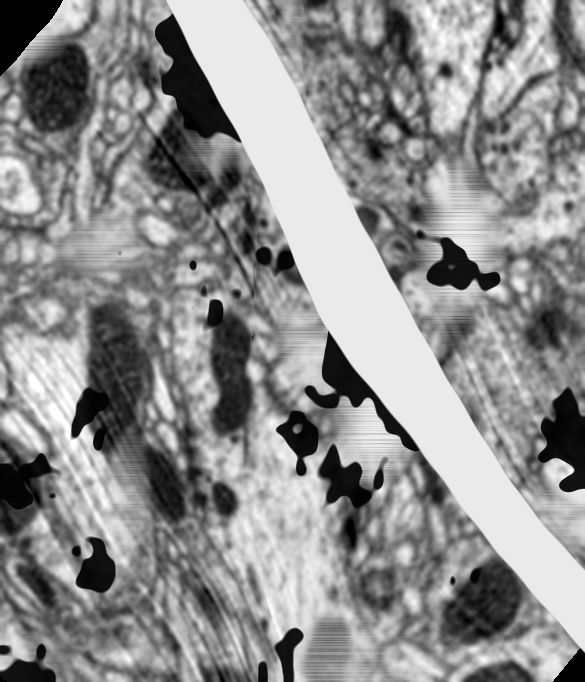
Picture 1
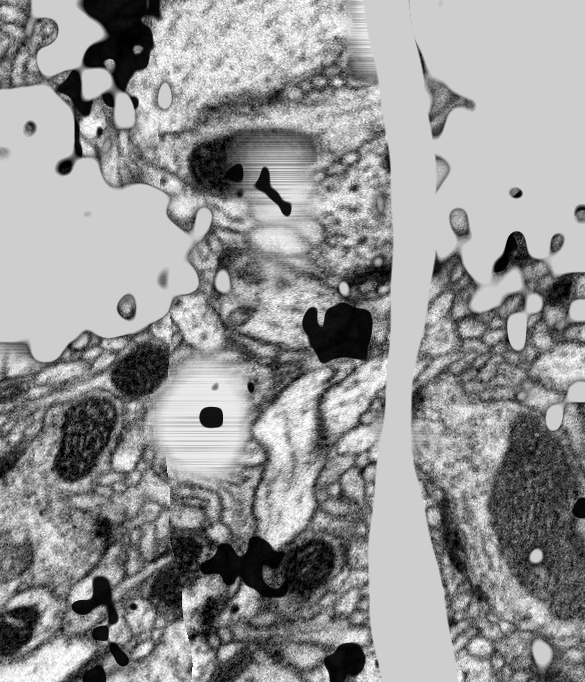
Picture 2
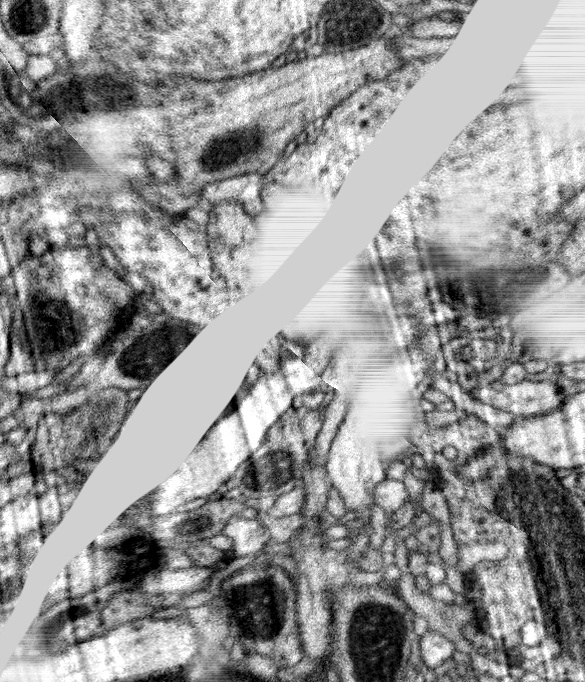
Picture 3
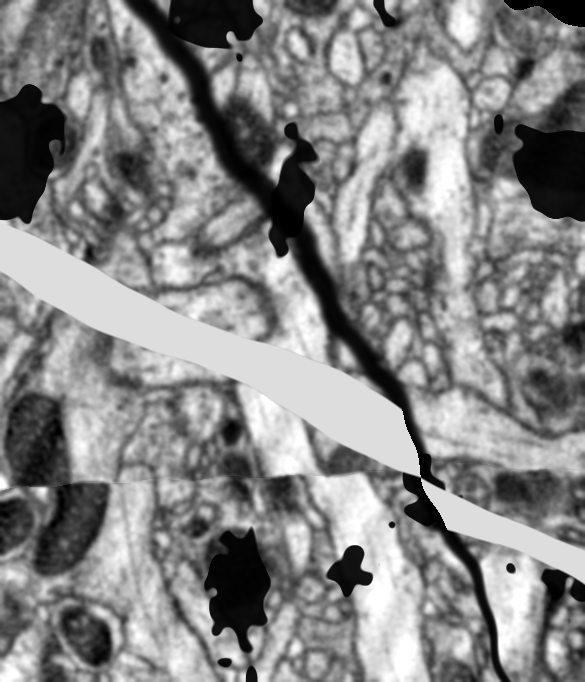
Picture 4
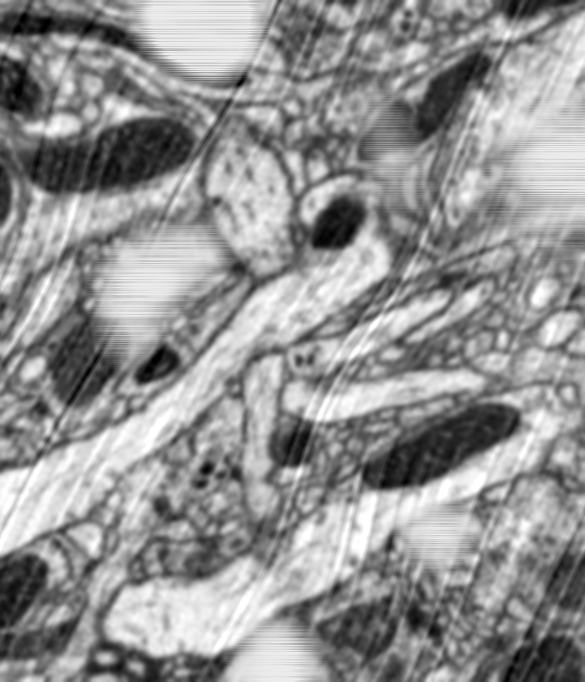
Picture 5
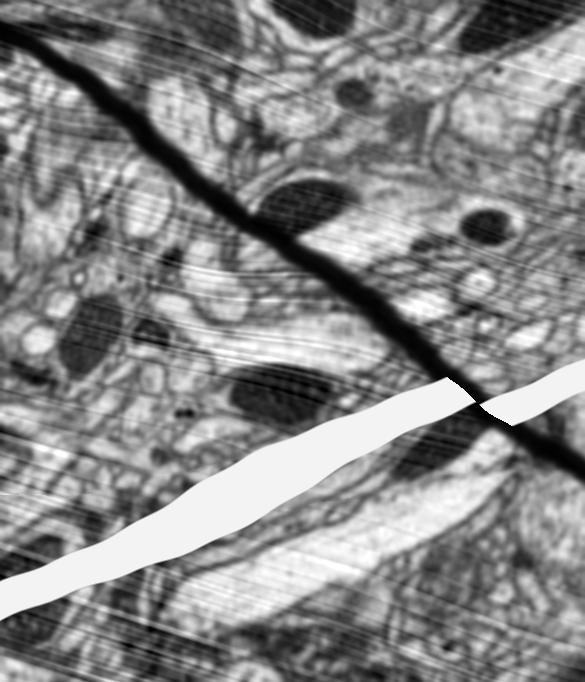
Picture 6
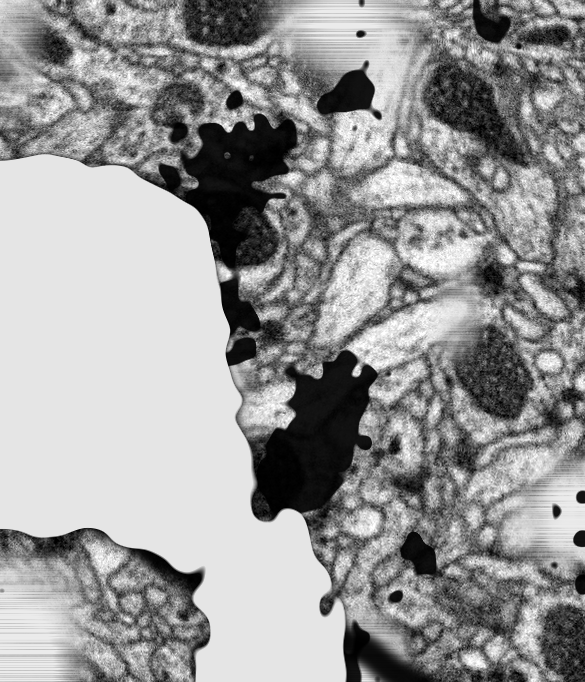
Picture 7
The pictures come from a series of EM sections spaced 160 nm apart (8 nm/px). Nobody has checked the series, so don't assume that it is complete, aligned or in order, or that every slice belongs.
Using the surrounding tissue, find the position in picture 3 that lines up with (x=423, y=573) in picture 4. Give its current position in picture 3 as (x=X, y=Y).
(x=143, y=541)

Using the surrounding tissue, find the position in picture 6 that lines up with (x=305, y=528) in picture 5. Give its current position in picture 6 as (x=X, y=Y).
(x=326, y=535)

